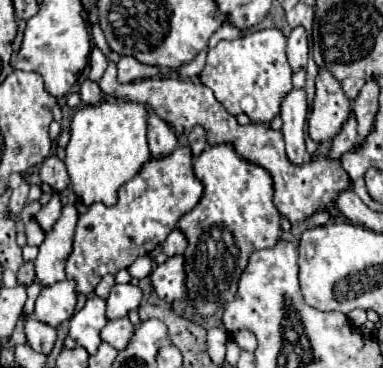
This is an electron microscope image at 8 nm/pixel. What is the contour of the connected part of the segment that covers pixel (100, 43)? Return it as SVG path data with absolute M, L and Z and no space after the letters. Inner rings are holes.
M98 24L91 25L91 38L92 42L101 49L104 54L107 54L110 49L103 36L103 32Z

